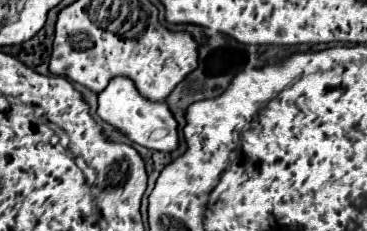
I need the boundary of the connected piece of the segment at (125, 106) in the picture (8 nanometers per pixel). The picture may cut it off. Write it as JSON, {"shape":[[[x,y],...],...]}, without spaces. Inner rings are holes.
{"shape":[[[127,76],[113,78],[107,84],[107,90],[103,90],[99,94],[97,114],[101,116],[101,120],[109,122],[111,126],[115,126],[123,134],[127,134],[127,138],[131,142],[141,144],[145,148],[159,150],[159,152],[173,152],[177,148],[177,144],[179,144],[179,138],[177,138],[177,122],[175,122],[173,114],[169,112],[167,104],[165,102],[145,100],[137,92],[137,86],[131,80],[127,80]]]}

